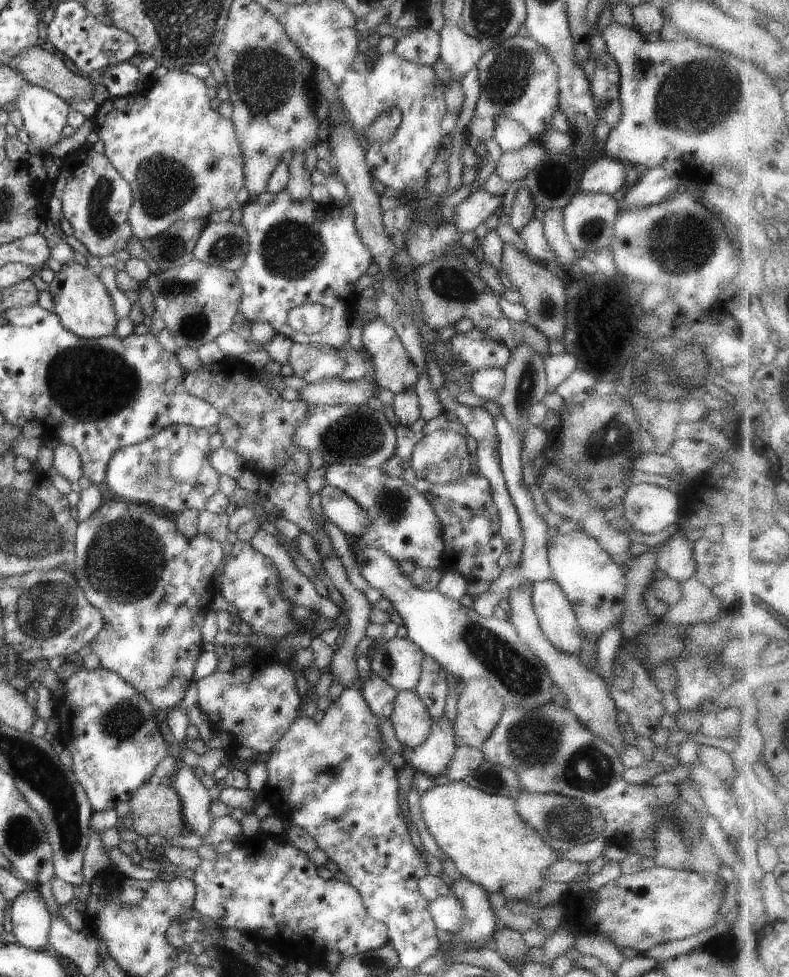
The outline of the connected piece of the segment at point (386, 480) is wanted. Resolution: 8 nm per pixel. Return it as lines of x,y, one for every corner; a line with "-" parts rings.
332,464
326,466
326,484
335,488
340,488
341,492
346,492
361,508
364,508
370,516
370,521
366,526
364,534
355,538
360,546
370,546
382,552
386,552
388,557
401,563
403,560
412,561
416,567
426,569
439,569
444,559
445,547
442,539
442,524
434,512
434,508
428,503
427,497
416,490
416,486
406,484
399,477
392,477
385,474
380,467
366,468
362,465
342,466
342,464

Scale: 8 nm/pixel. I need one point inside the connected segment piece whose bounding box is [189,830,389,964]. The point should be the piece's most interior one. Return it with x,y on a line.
266,888

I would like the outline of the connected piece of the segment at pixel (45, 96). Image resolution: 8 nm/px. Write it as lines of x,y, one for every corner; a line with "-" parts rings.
25,83
16,96
12,108
18,110
24,120
33,144
56,144
62,139
62,130
71,106
48,88

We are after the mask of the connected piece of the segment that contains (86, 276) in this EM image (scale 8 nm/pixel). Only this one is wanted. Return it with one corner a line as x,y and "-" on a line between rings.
78,262
64,264
62,270
54,276
54,281
50,282
49,292
54,301
52,312
70,333
84,340
116,335
119,320
114,303
106,286
90,267
82,266

